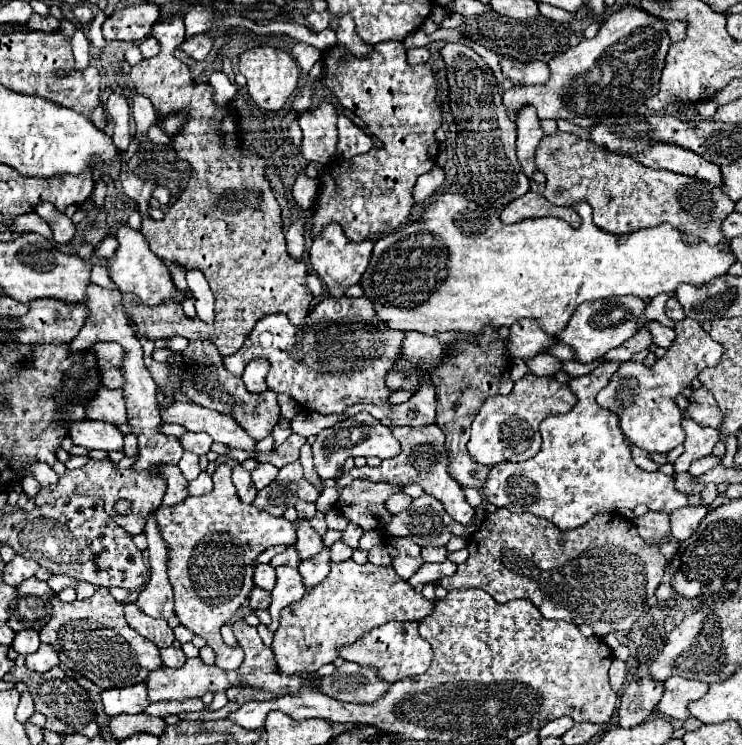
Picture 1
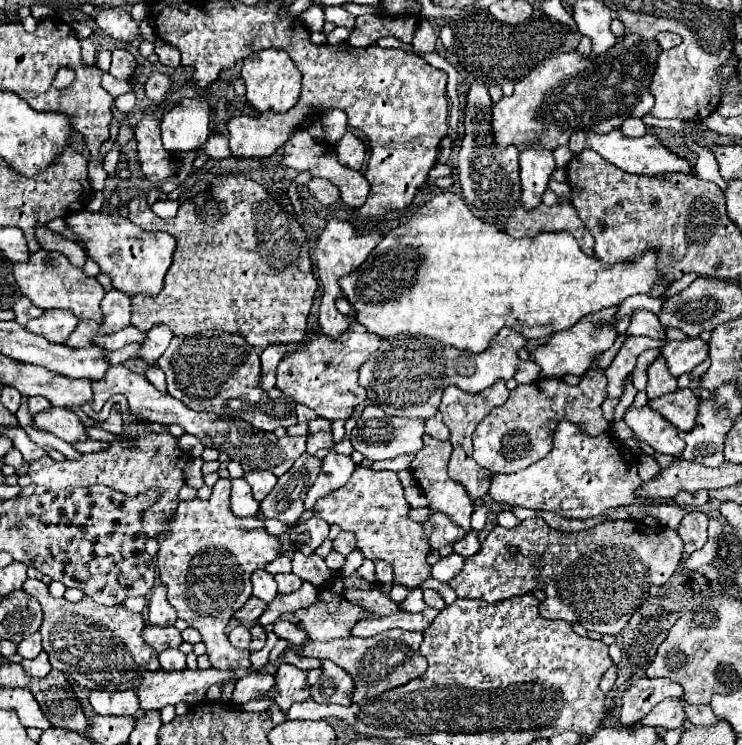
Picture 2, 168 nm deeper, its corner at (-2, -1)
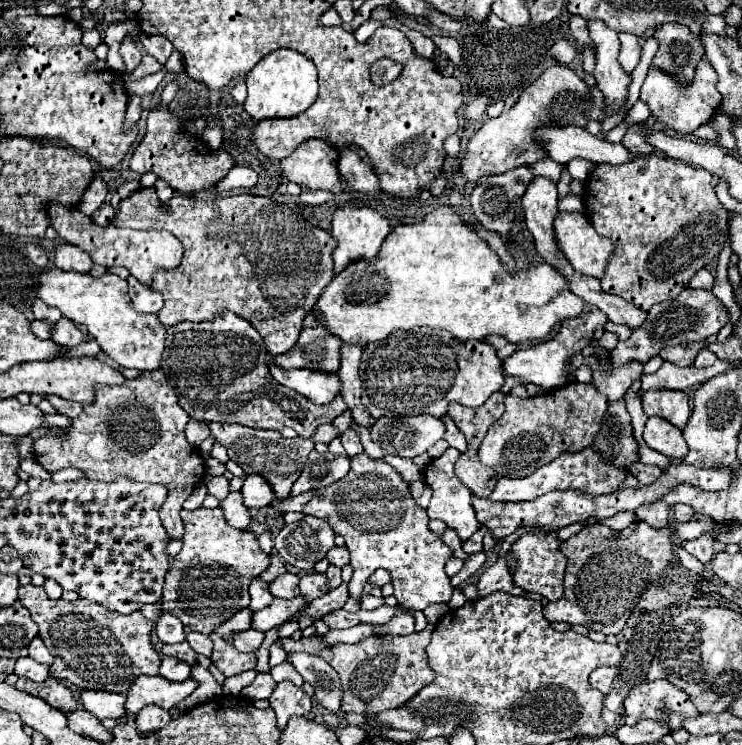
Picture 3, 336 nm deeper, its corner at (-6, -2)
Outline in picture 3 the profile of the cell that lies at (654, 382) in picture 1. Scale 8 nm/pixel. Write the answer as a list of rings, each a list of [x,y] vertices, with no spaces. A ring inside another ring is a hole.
[[[653,416],[647,420],[643,440],[651,450],[661,452],[667,458],[683,458],[687,454],[681,430],[663,418]]]

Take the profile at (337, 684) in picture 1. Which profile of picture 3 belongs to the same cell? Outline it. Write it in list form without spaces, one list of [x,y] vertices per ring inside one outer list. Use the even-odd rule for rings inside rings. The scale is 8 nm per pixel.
[[[291,652],[287,654],[287,662],[295,666],[295,670],[315,688],[317,702],[327,708],[329,712],[341,710],[341,688],[339,688],[339,676],[335,676],[335,670],[319,656],[311,656],[305,652]]]

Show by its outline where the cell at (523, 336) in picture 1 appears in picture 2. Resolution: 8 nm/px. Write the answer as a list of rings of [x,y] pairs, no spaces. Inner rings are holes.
[[[505,327],[491,341],[487,351],[471,355],[469,351],[461,351],[457,347],[443,347],[443,343],[423,335],[403,333],[397,337],[387,337],[381,343],[379,355],[371,355],[371,359],[367,359],[361,367],[359,383],[367,387],[369,399],[373,399],[385,413],[395,417],[429,419],[437,413],[441,393],[447,385],[457,385],[463,391],[479,393],[491,387],[497,379],[511,379],[517,373],[519,349],[523,349],[525,343],[527,337],[511,327]]]

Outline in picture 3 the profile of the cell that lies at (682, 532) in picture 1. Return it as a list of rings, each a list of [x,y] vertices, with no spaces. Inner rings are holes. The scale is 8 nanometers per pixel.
[[[703,534],[703,536],[699,536],[697,540],[691,540],[691,542],[685,542],[683,544],[683,548],[689,552],[689,554],[693,554],[697,560],[701,560],[703,564],[707,564],[707,562],[711,562],[711,558],[713,558],[713,536],[711,534]]]

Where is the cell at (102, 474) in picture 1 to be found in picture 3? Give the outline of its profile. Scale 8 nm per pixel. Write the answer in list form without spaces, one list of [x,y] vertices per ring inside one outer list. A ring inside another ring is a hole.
[[[161,368],[155,372],[141,372],[137,378],[127,380],[121,386],[101,386],[95,384],[95,400],[91,404],[83,404],[83,414],[71,420],[71,428],[63,430],[61,436],[41,436],[33,442],[35,460],[49,470],[51,474],[73,466],[79,468],[89,480],[111,482],[117,476],[127,476],[137,482],[159,482],[167,488],[167,500],[163,502],[159,514],[165,530],[171,538],[183,538],[183,522],[179,512],[183,510],[183,502],[189,498],[191,490],[203,482],[205,478],[205,460],[187,440],[185,440],[185,424],[189,422],[189,414],[179,406],[173,388],[167,384]]]

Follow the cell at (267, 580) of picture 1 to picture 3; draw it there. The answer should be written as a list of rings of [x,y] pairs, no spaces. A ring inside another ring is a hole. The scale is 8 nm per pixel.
[[[255,578],[249,586],[249,592],[251,592],[251,602],[249,602],[249,610],[261,610],[265,606],[271,604],[273,596],[269,592],[269,584],[267,582],[261,582],[259,578]]]

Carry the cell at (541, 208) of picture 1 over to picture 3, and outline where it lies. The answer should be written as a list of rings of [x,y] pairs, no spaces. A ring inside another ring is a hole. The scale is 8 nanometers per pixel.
[[[559,212],[555,236],[561,252],[577,272],[603,278],[605,266],[613,256],[613,242],[595,232],[585,212]]]

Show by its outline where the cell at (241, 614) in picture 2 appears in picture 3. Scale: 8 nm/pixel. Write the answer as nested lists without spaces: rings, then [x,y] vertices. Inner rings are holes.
[[[245,608],[245,610],[239,610],[237,614],[233,614],[229,620],[225,620],[219,628],[215,628],[215,634],[219,634],[221,638],[227,638],[235,632],[243,632],[249,628],[251,628],[251,610]]]

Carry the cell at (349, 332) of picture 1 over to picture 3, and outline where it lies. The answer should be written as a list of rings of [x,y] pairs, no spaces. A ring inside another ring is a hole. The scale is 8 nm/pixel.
[[[269,362],[269,372],[279,384],[303,394],[319,406],[331,402],[339,394],[337,374],[323,374],[313,370],[285,370],[275,366],[273,362]]]

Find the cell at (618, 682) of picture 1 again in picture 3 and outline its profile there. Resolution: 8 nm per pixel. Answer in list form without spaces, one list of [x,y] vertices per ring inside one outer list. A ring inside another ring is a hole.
[[[597,668],[597,670],[593,670],[591,676],[589,676],[591,686],[597,688],[597,690],[601,690],[603,694],[609,692],[613,680],[615,680],[615,668]]]

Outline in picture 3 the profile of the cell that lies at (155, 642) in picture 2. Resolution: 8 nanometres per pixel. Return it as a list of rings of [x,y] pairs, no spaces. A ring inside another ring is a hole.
[[[183,642],[183,644],[165,644],[163,654],[173,656],[173,658],[177,658],[177,660],[189,664],[189,666],[197,666],[197,654],[187,642]]]

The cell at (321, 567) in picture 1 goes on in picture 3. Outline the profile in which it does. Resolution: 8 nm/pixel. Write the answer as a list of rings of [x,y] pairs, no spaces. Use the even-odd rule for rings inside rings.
[[[297,596],[295,600],[279,600],[279,598],[275,598],[267,608],[253,612],[253,616],[251,616],[251,628],[267,632],[267,630],[271,630],[271,628],[287,622],[289,616],[293,612],[297,612],[303,604],[307,604],[303,596]]]

